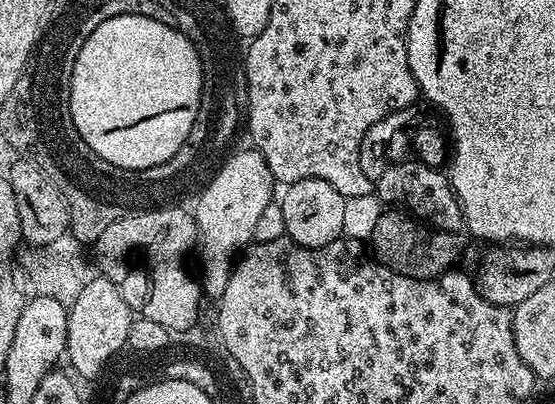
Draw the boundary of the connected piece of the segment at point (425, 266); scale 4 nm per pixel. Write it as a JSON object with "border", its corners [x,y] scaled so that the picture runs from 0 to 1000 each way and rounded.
{"border":[[[717,517],[690,520],[667,589],[667,611],[681,649],[708,671],[753,688],[782,688],[796,671],[809,668],[845,601],[850,601],[850,587],[836,567],[829,572],[769,567],[742,532]]]}

